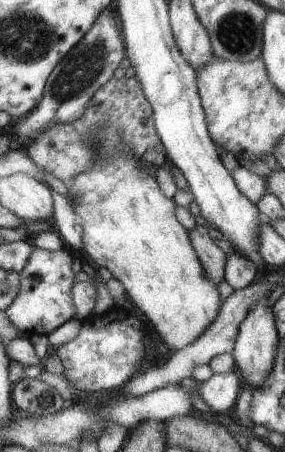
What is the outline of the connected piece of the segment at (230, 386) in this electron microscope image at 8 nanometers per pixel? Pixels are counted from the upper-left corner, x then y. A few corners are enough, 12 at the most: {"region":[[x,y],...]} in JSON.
{"region":[[239,373],[213,374],[200,382],[201,399],[215,413],[238,400]]}

